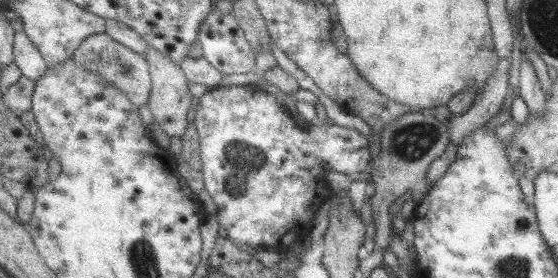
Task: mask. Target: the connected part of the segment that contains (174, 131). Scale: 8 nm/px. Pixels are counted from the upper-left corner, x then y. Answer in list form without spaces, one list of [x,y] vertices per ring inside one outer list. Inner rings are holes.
[[[149,48],[144,57],[149,65],[149,74],[152,76],[152,88],[149,92],[149,100],[145,105],[149,108],[153,120],[160,129],[170,137],[180,138],[188,125],[186,114],[188,114],[190,102],[194,98],[186,87],[187,80],[184,73],[177,63],[172,62],[167,56],[162,56],[153,48]]]

